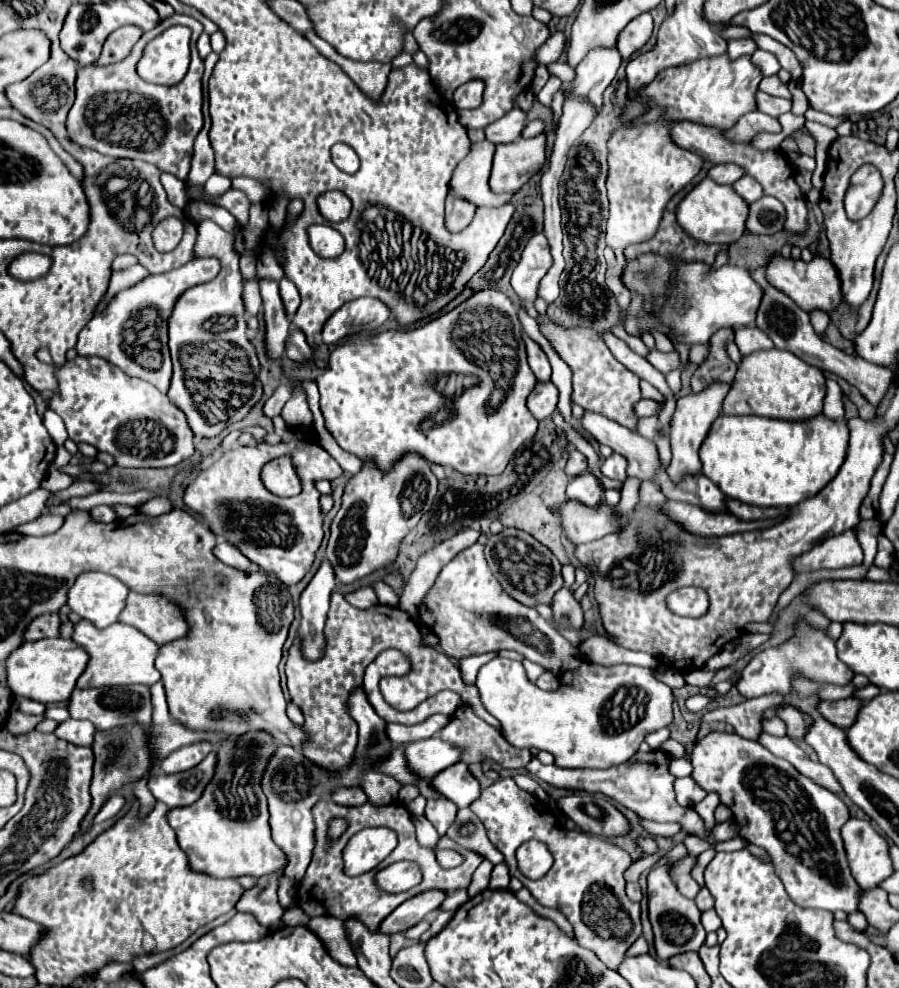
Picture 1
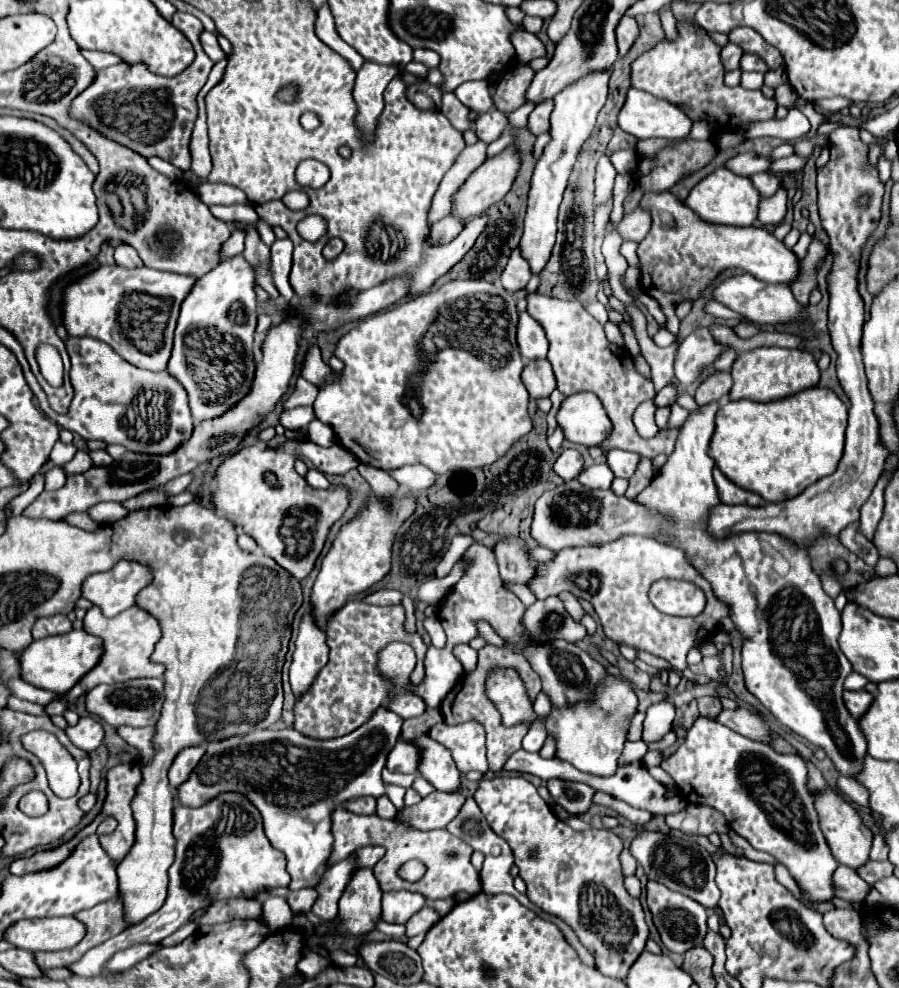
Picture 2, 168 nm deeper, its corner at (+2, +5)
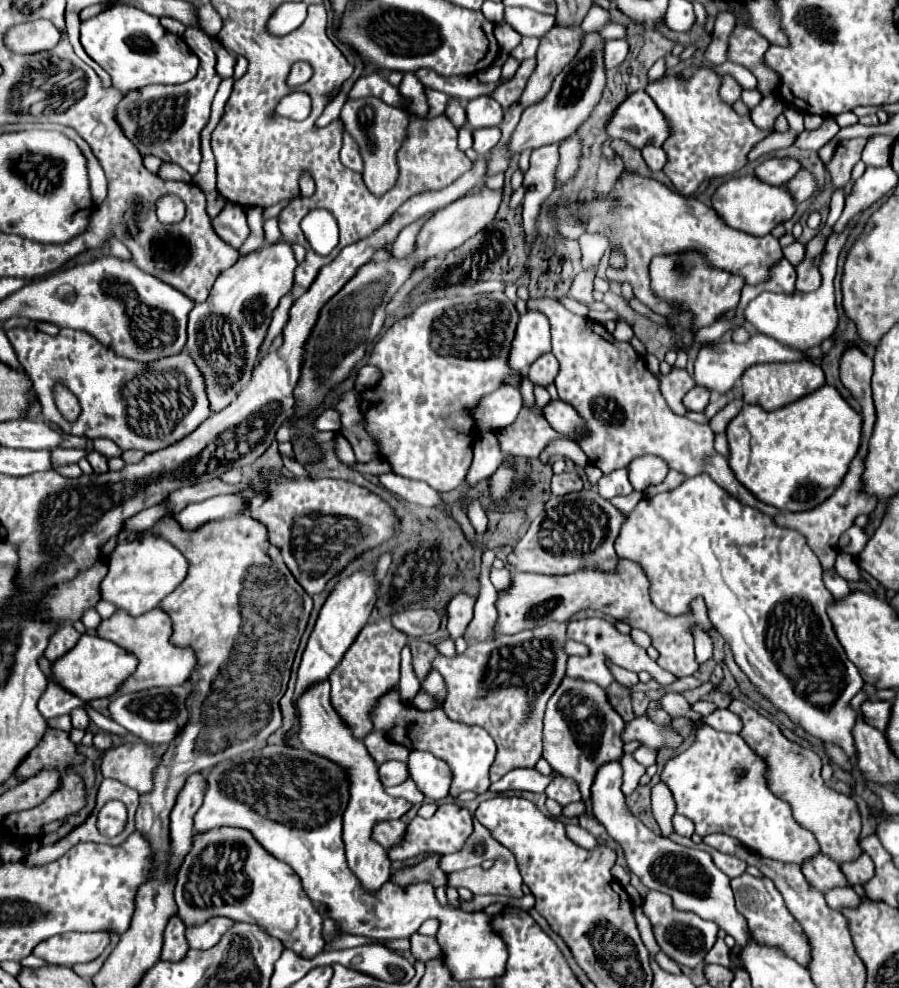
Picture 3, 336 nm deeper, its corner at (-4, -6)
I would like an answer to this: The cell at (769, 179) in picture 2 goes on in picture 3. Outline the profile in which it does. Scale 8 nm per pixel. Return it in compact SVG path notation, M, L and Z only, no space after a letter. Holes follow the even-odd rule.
M801 169L793 181L789 181L785 187L789 187L789 191L795 195L795 199L801 203L801 201L807 201L813 197L813 193L817 191L817 179L813 173L809 173L807 169Z

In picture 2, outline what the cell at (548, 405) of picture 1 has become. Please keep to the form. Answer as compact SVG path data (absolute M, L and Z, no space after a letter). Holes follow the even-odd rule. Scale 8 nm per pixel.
M531 360L523 370L523 384L529 392L531 400L549 398L557 388L555 376L551 372L551 364L547 360Z

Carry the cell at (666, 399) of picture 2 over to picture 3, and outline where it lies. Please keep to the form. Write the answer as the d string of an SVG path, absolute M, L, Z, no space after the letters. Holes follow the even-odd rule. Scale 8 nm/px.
M695 385L683 399L685 407L691 409L691 411L705 411L707 403L709 403L709 389L707 387L701 387L701 385Z

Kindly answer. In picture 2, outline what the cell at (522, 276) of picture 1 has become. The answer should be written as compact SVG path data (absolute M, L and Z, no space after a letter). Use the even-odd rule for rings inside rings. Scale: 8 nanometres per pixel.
M599 70L599 72L587 72L567 88L563 88L555 96L555 108L551 112L551 136L553 140L547 144L543 156L539 158L533 178L531 178L531 190L529 190L529 208L525 216L525 232L519 244L521 256L529 262L531 272L537 276L549 262L555 236L557 236L557 210L561 204L563 190L567 186L569 172L575 164L575 158L579 154L581 144L589 138L595 118L599 110L603 108L607 100L607 84L609 84L611 70Z

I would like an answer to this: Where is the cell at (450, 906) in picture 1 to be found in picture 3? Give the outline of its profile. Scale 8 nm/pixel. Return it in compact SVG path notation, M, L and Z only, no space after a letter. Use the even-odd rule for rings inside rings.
M415 933L411 937L411 953L417 961L423 961L423 963L427 963L431 959L441 959L441 955L443 955L435 937L425 937L419 933Z

